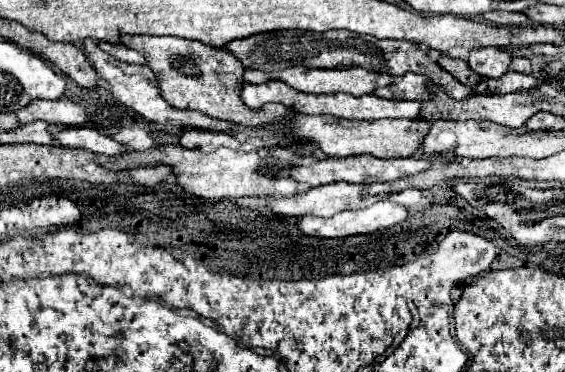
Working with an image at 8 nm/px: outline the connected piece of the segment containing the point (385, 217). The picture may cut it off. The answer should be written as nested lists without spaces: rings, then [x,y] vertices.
[[[381,199],[367,209],[343,211],[329,219],[307,215],[301,219],[299,229],[305,235],[315,235],[315,237],[349,237],[395,227],[403,223],[407,217],[409,217],[407,207],[391,203],[389,199]]]

